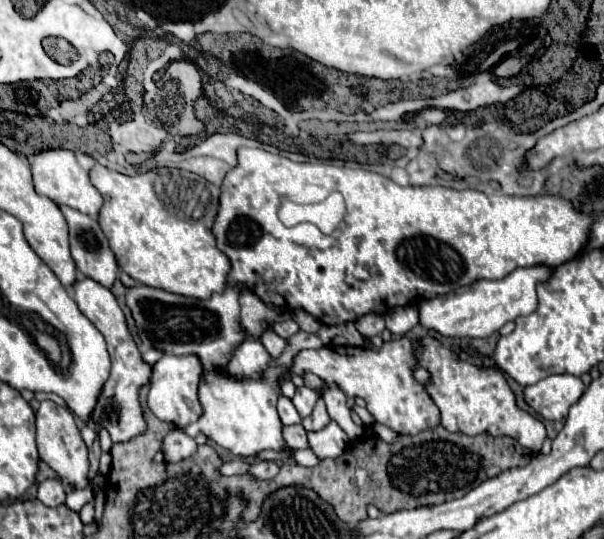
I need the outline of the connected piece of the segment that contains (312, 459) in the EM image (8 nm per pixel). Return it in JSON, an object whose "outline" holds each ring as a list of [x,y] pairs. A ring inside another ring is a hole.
{"outline":[[[300,449],[300,451],[294,451],[294,461],[300,463],[300,465],[304,465],[304,467],[314,467],[322,459],[312,449]]]}

